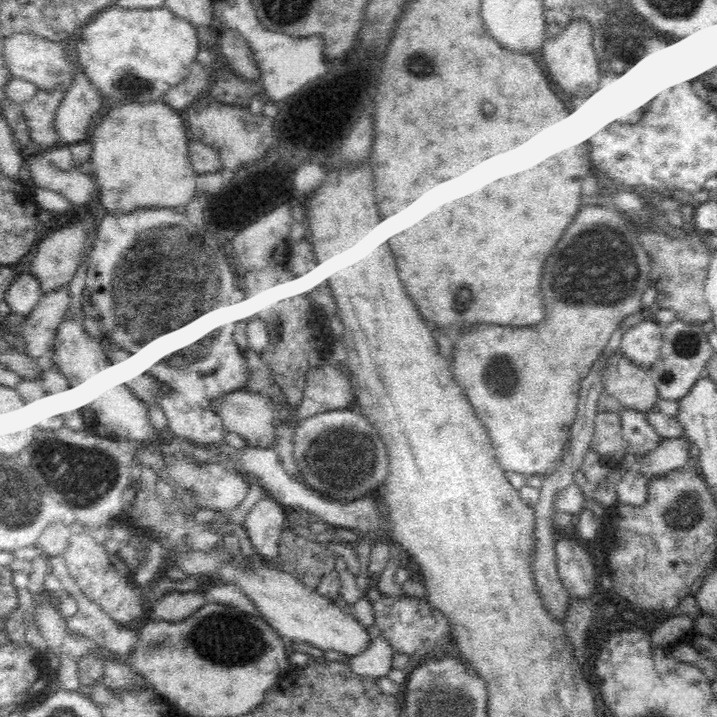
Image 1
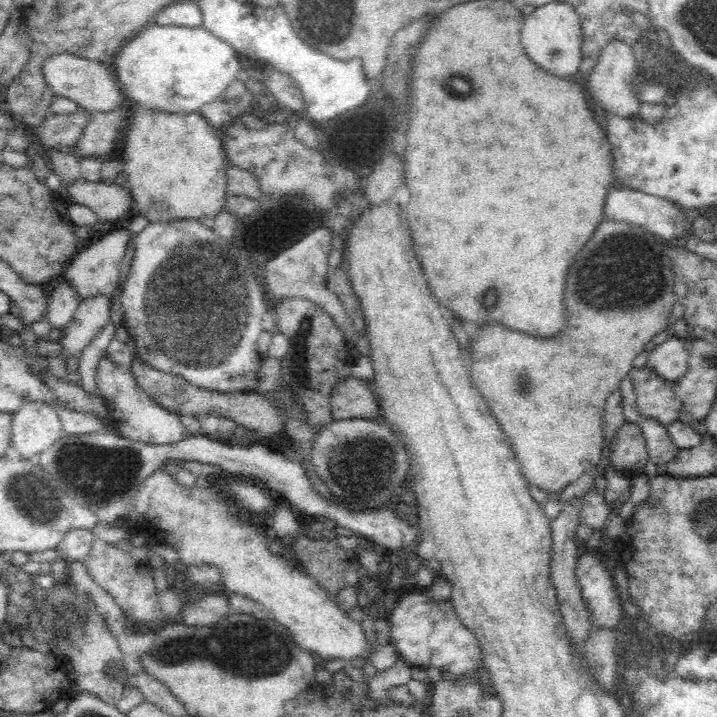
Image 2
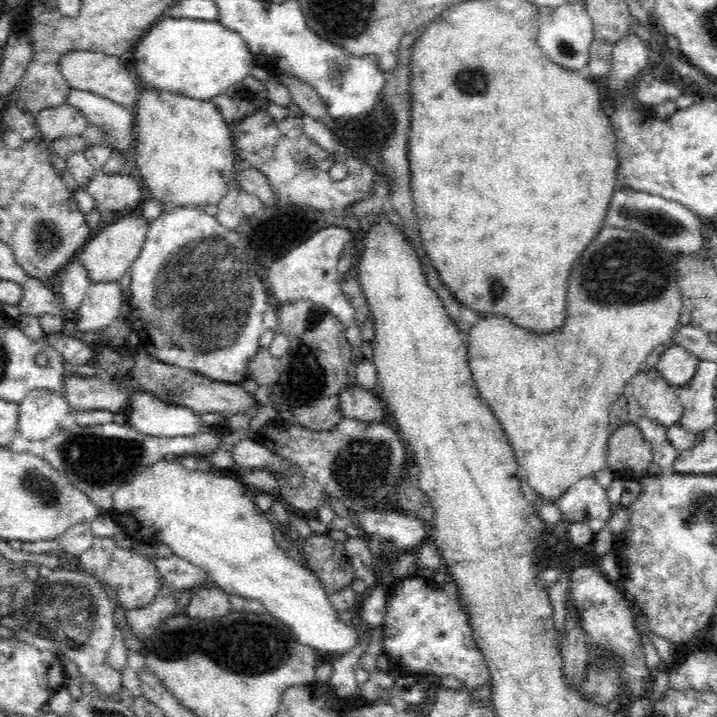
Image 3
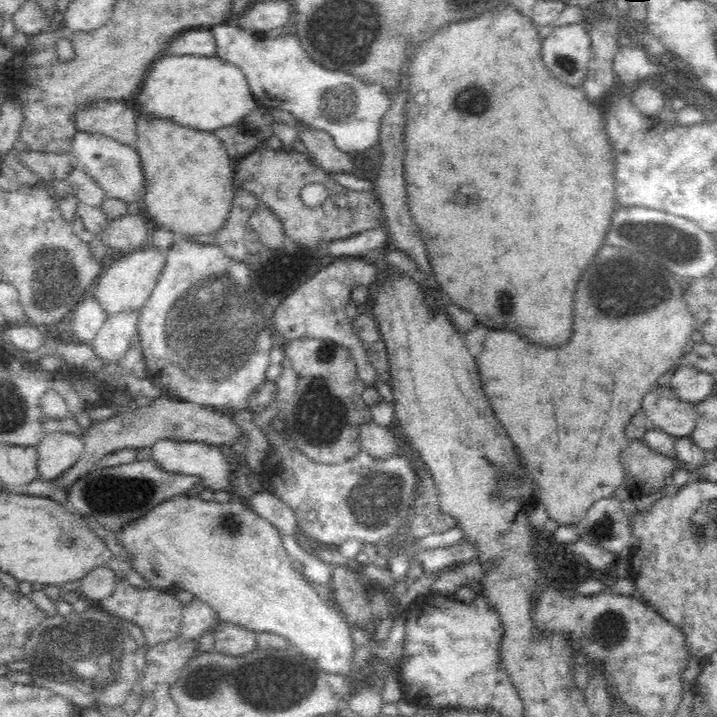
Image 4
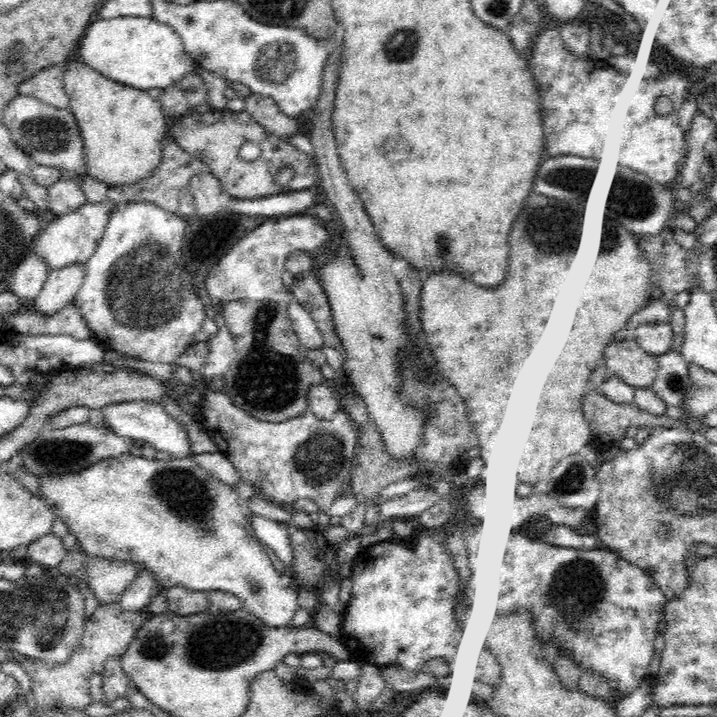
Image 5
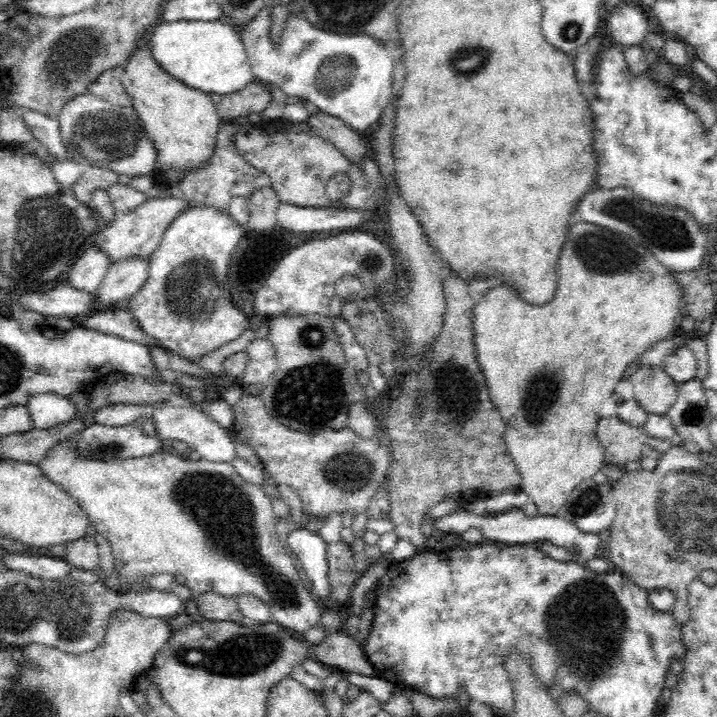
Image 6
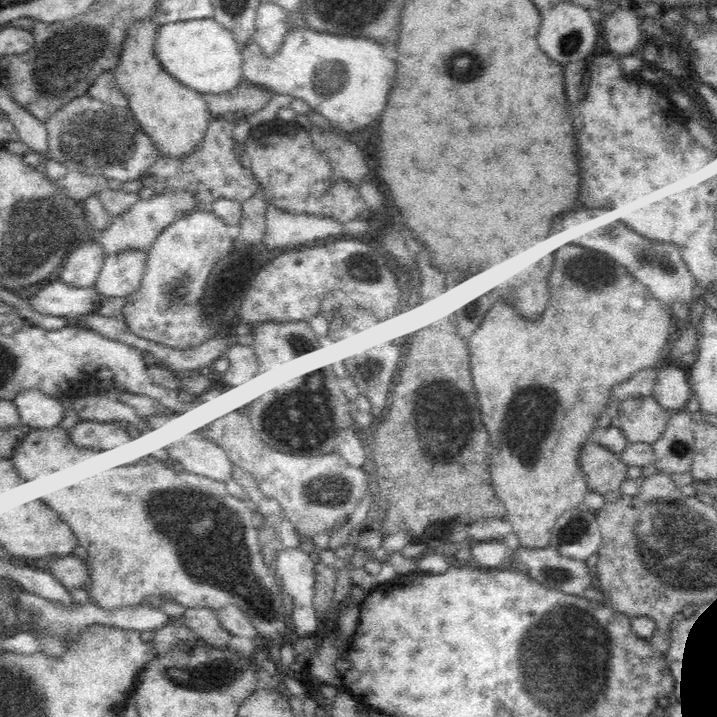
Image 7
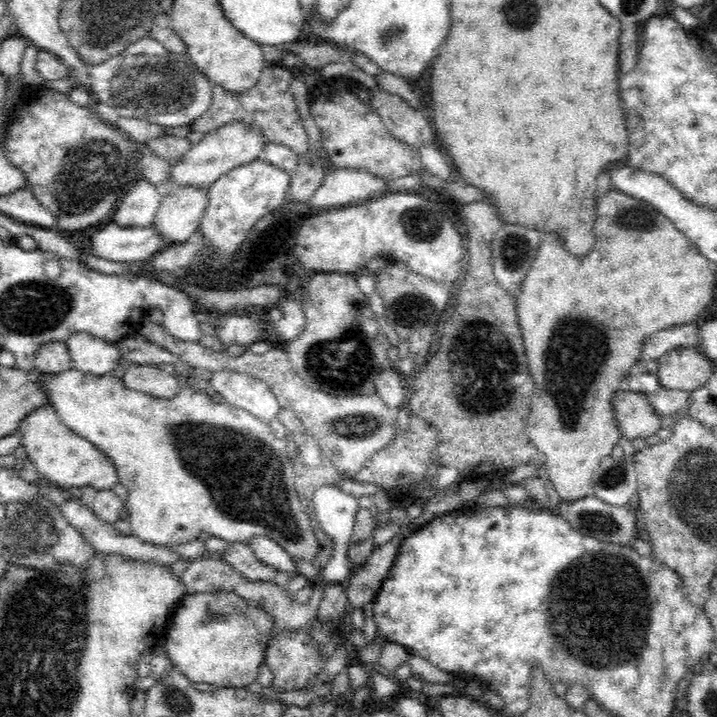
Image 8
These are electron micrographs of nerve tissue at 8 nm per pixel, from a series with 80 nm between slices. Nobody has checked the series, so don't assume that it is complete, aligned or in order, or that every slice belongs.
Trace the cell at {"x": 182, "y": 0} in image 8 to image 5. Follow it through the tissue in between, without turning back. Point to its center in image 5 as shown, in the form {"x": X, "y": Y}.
{"x": 123, "y": 128}

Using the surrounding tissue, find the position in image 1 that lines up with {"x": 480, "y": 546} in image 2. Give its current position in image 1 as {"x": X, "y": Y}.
{"x": 457, "y": 535}

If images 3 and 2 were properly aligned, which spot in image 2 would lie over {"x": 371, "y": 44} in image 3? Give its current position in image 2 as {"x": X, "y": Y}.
{"x": 361, "y": 46}

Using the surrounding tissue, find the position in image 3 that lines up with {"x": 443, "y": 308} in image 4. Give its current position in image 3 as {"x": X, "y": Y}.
{"x": 435, "y": 281}

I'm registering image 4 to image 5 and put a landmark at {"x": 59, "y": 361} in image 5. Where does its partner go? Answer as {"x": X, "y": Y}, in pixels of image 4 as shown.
{"x": 121, "y": 397}

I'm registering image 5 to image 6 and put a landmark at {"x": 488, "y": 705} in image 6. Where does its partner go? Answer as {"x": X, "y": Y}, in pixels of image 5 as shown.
{"x": 482, "y": 686}

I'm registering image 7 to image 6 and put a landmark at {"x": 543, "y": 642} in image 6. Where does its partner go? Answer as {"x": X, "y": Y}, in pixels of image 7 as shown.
{"x": 523, "y": 671}

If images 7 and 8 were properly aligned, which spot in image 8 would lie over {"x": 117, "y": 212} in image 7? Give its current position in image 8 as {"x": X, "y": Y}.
{"x": 169, "y": 157}

